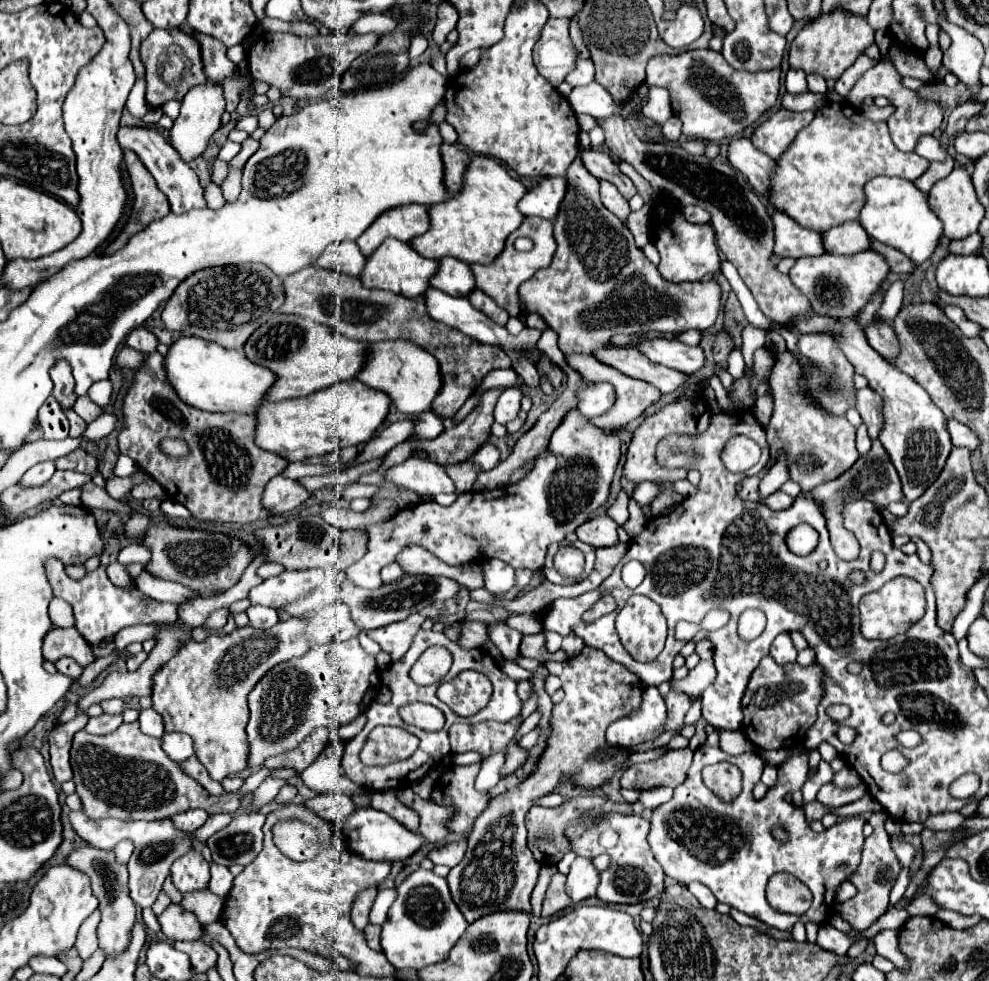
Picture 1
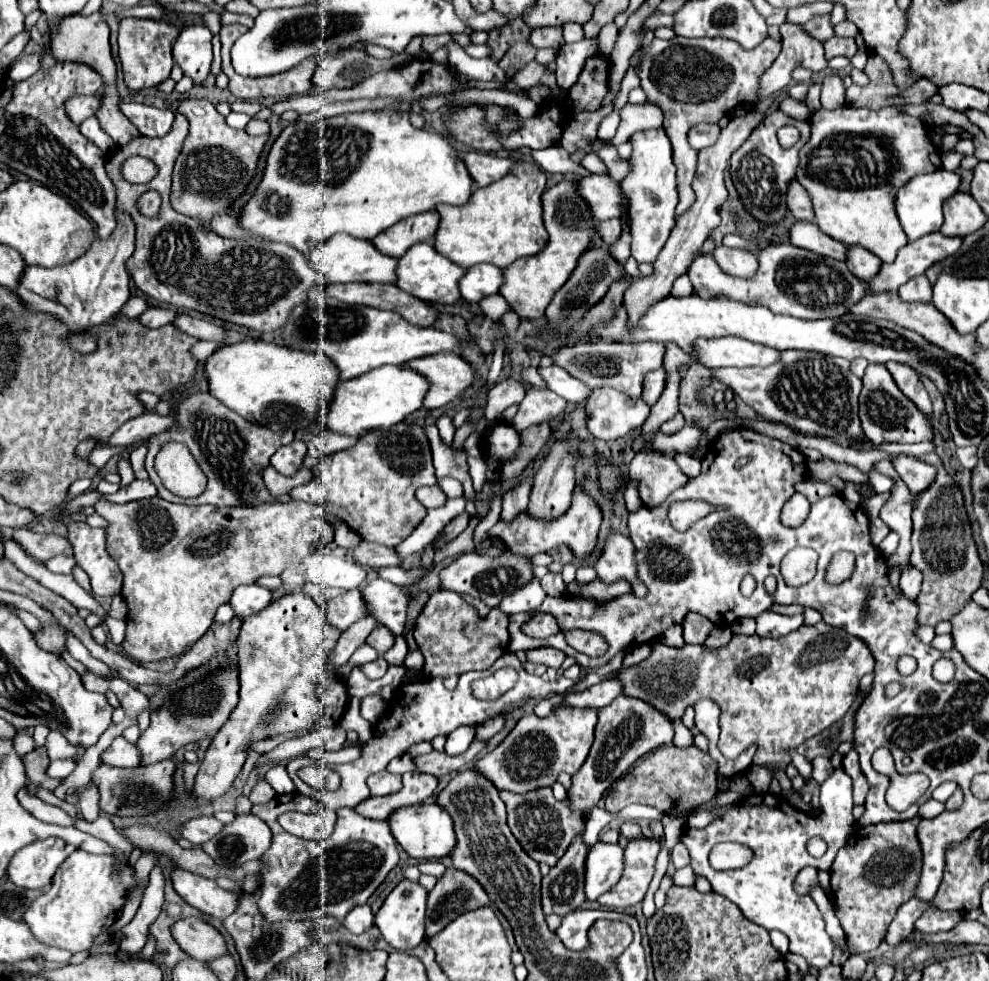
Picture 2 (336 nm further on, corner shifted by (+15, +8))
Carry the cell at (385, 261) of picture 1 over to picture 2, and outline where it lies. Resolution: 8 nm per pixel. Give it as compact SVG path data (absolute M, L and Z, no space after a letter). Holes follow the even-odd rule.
M417 243L413 245L401 259L397 267L397 287L411 293L417 299L423 299L427 303L439 303L439 305L453 305L461 299L459 293L459 279L465 275L465 269L437 253L437 249L431 243Z

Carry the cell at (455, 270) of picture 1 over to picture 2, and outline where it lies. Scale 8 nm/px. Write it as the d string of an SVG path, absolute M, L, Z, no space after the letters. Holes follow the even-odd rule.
M489 263L467 269L465 277L459 281L463 299L473 301L473 303L481 301L487 295L499 293L501 285L503 285L503 269Z

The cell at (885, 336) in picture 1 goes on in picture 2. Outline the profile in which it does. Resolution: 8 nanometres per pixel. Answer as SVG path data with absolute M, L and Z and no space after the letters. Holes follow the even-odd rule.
M889 361L887 365L887 371L893 375L897 387L917 405L917 409L921 409L921 413L925 413L927 417L931 417L931 399L919 379L919 375L909 369L907 365L901 365L901 363L895 363L895 361Z

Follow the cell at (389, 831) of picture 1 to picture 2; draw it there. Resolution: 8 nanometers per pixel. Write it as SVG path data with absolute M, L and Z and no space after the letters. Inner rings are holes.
M421 803L397 809L389 817L389 827L397 843L415 859L443 859L449 857L453 851L453 845L457 843L457 837L453 833L453 819L445 809L441 809L435 803Z

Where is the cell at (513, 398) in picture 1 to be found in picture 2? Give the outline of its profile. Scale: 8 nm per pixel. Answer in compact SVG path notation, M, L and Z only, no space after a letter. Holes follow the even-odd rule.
M515 379L499 381L499 383L489 391L485 417L487 417L489 421L497 421L507 407L519 405L519 403L523 401L525 391L527 391L527 389L525 389L525 385L523 385L521 381L515 381Z

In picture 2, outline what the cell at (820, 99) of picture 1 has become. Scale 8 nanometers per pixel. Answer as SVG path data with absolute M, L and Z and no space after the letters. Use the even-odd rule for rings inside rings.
M785 97L785 99L781 101L779 109L781 109L783 113L787 113L789 117L797 119L797 121L807 121L807 119L809 119L809 115L811 115L811 111L807 109L807 105L805 105L805 103L795 101L795 99L791 99L791 97Z

